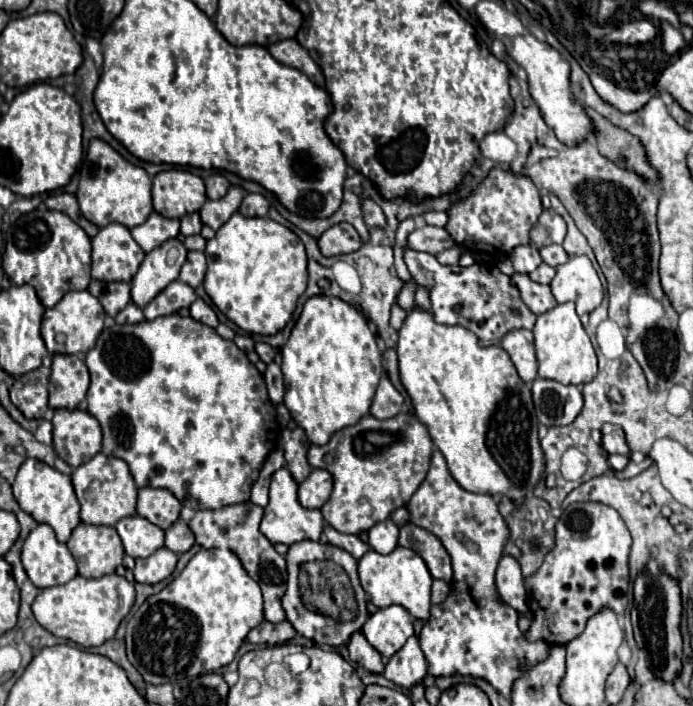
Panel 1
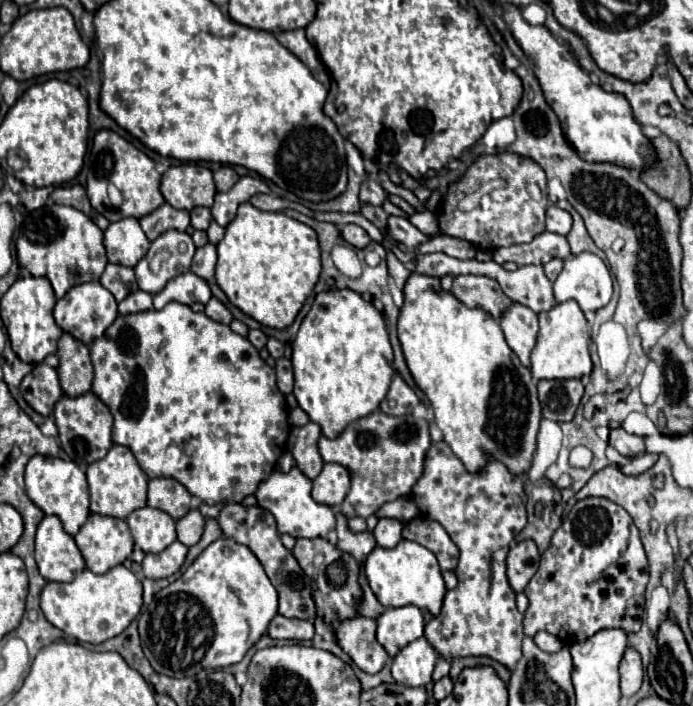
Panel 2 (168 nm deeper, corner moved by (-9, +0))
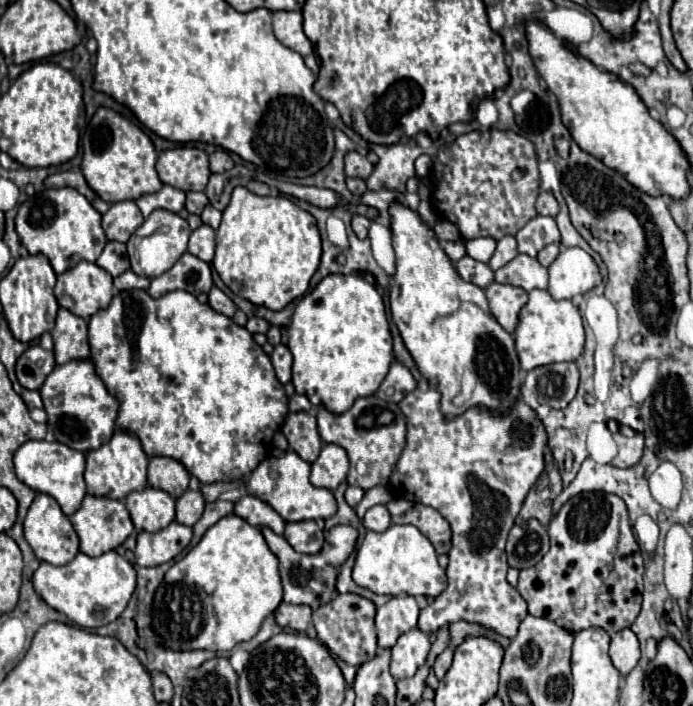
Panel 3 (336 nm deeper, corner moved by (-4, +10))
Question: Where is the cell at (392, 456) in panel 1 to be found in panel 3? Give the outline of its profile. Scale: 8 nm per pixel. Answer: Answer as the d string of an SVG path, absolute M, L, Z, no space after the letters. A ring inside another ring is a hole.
M376 394L358 398L354 406L342 414L332 414L324 406L316 412L320 438L326 444L338 444L348 452L350 472L348 484L370 490L378 484L388 484L396 460L406 442L406 418L394 402L386 402Z

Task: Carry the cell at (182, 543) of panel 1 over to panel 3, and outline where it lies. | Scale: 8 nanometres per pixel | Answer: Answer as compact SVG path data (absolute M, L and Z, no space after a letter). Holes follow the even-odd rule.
M186 490L178 500L176 500L176 520L186 526L194 526L202 512L204 512L206 500L200 490Z

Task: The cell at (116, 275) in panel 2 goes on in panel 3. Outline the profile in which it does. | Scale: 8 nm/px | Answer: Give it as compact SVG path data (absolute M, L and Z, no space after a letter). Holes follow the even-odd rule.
M108 242L104 252L100 254L100 258L96 260L96 264L100 268L104 268L108 274L112 274L114 278L120 276L124 270L130 268L126 244L124 242Z

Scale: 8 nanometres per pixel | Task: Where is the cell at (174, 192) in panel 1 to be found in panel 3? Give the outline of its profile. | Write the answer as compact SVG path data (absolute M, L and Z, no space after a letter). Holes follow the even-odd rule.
M194 146L164 150L158 156L156 172L164 184L170 184L182 192L204 190L210 178L208 154Z

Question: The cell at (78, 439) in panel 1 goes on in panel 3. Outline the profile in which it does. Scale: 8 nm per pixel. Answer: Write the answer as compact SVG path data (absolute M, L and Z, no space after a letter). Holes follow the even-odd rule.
M90 358L70 360L62 366L54 366L40 388L40 396L48 414L48 428L54 432L58 442L80 452L96 450L102 444L110 442L116 430L120 402L114 394L108 392L100 376L96 374L94 362Z

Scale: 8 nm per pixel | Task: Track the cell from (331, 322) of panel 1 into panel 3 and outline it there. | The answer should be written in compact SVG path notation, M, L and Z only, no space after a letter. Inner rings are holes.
M328 274L310 294L298 302L288 326L288 338L288 348L294 356L292 384L296 386L296 392L306 396L314 406L324 404L334 414L346 412L356 398L372 396L394 360L392 334L388 328L382 296L376 286L364 280L360 274Z

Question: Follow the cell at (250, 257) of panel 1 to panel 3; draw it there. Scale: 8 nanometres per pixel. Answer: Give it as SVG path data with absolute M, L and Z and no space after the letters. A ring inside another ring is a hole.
M244 186L234 188L232 198L222 212L222 224L216 230L216 256L212 260L222 282L240 298L250 300L256 306L266 306L270 310L282 310L294 298L300 298L310 284L312 274L318 270L322 256L320 232L316 218L296 206L286 196L258 196Z

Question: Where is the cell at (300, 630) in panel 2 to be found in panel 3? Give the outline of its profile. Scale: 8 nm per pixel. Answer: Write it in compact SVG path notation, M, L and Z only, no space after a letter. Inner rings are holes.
M282 602L276 608L276 622L282 628L306 632L306 628L312 624L312 608L306 606L306 604L286 604L286 602Z

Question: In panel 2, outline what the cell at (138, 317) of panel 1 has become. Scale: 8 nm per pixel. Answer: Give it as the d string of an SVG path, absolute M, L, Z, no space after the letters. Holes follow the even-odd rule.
M137 290L137 292L129 294L119 304L119 314L121 316L127 316L127 312L147 312L147 310L153 310L153 296L143 292L143 290Z

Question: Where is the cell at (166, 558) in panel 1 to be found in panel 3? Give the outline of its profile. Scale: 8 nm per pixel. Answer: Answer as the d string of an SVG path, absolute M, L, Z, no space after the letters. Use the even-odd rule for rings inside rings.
M170 522L166 528L150 534L140 532L134 550L138 566L160 566L178 556L192 540L192 528L180 522Z

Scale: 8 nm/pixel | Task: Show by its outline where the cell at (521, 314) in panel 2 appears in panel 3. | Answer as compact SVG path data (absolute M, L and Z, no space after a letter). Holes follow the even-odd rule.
M492 282L484 288L484 292L494 318L502 324L506 332L514 332L518 324L518 312L526 304L528 292L518 286L506 286L500 282Z

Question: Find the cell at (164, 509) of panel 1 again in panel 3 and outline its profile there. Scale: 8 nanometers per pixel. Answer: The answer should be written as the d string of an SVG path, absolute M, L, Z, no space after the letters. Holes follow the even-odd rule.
M154 456L148 466L148 484L152 488L166 490L172 498L178 498L188 488L188 470L174 458Z

